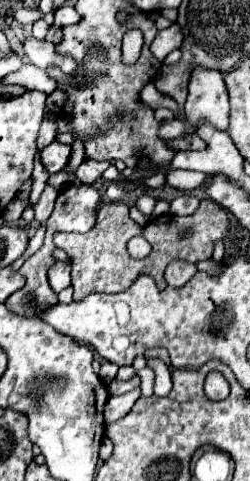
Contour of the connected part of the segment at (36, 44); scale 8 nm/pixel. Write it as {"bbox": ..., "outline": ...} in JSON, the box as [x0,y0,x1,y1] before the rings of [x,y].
{"bbox":[23,38,77,74],"outline":[[[27,38],[23,44],[23,50],[25,50],[25,56],[31,60],[31,64],[35,64],[41,70],[55,66],[55,68],[61,68],[65,74],[77,74],[77,62],[69,56],[57,54],[51,42]]]}

